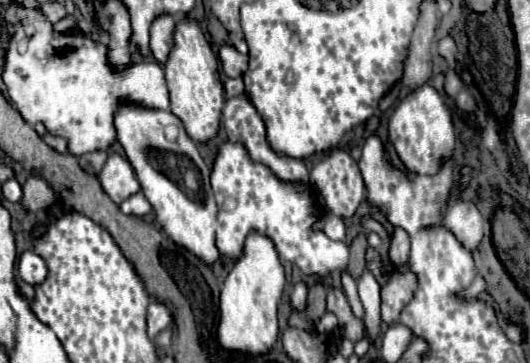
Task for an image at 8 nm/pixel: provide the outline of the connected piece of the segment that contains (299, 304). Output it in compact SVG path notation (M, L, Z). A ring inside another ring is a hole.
M301 282L301 284L295 284L293 288L293 294L291 294L291 304L295 310L303 310L305 308L305 302L307 302L307 286Z

